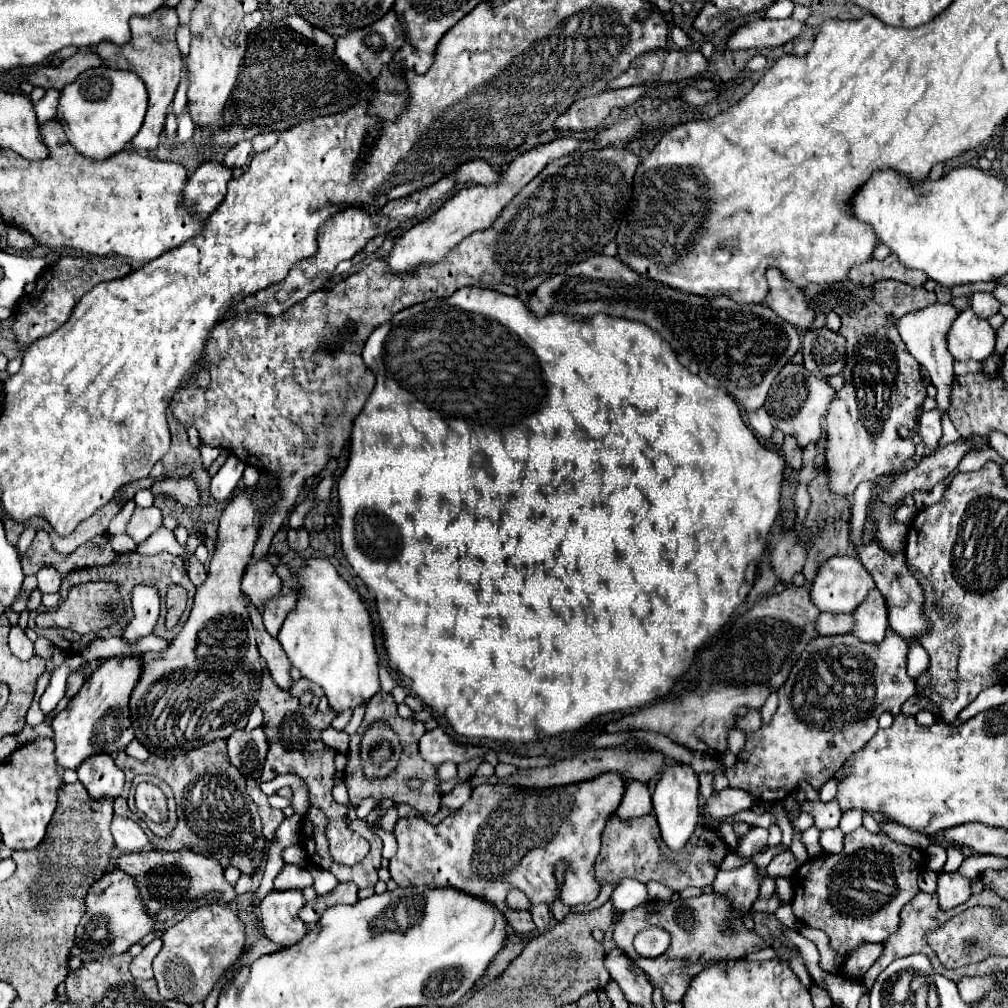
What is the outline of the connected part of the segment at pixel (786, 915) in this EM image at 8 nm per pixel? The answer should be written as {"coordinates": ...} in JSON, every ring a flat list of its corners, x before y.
{"coordinates":[[786,903,786,905,780,905,778,907,778,911,774,913,786,927,790,927,790,929,794,929,796,927,796,923,798,923,798,919,792,915,792,907]]}

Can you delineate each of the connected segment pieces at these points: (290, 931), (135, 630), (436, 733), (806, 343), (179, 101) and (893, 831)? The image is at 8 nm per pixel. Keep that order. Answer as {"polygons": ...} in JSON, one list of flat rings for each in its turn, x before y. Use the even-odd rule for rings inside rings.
{"polygons":[[[270,891,260,903,264,935,282,947,298,943,306,935,306,925,298,917,304,903,302,891]],[[138,585,132,591,132,609,134,609,134,619,126,625,124,629,124,639,126,641,136,641,144,635,152,633,152,627,158,621,160,615,160,597,154,587]],[[438,727,438,729,426,731,422,735,422,739,420,739,420,755,432,765,440,765,440,763,446,763,446,761,462,763,462,761,468,761,468,759,480,755,480,749,472,747,472,745,456,743,448,733,444,733]],[[828,327,810,329,802,337,804,367,820,375,838,375,846,363,844,339]],[[184,77,182,81,180,81,180,87,178,87,178,91,176,91,176,97,174,97,174,103,172,103,172,109,174,109,174,113,176,115,180,115,180,111,184,109,184,105,186,105,186,93,188,93,188,77]],[[888,821,886,825,882,823,882,831,896,843,902,843,902,845,908,845,908,847,916,847,916,849,926,849,928,847,928,837,926,835,920,835,908,827,902,827,894,821]]]}

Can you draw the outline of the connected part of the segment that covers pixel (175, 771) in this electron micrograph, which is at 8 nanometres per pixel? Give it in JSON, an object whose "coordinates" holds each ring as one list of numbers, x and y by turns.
{"coordinates":[[216,739,214,743,176,757,150,755,146,761,132,759,120,751,114,761,126,773,126,783,132,783,136,773,154,773,174,791,178,825,168,841,152,841,158,851,178,851,186,847,200,855,210,855,210,851,214,851,214,857,222,863,222,867,238,867,244,875,256,873,264,859,260,815,254,801,246,793,244,775,228,761,224,739]]}

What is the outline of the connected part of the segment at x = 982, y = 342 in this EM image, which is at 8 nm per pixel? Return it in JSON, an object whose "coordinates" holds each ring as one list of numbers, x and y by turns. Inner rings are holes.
{"coordinates":[[972,307,960,313,948,331,948,351,956,361,984,361,994,353,996,329,974,315]]}

